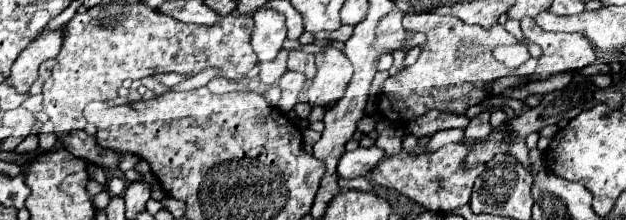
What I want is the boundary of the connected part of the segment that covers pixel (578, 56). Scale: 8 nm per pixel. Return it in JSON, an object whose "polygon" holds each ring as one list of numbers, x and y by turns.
{"polygon":[[522,18,520,28,528,40,542,48,538,58,538,68,530,80,544,80,560,72,580,70,596,60,592,44,582,38,582,34,562,34,562,32,544,32,536,26,532,18]]}

